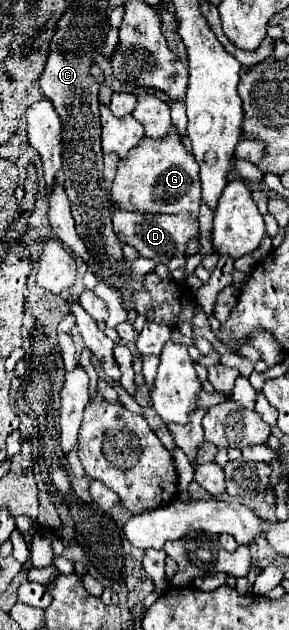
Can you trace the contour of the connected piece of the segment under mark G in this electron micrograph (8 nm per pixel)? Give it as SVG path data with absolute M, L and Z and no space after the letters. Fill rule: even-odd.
M172 126L168 140L142 138L124 160L118 162L118 172L112 182L112 204L120 210L140 214L180 214L190 212L194 218L200 208L200 176L192 154L188 154L180 142L176 128Z

